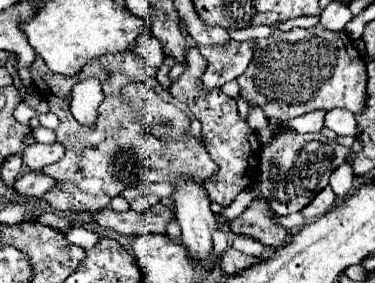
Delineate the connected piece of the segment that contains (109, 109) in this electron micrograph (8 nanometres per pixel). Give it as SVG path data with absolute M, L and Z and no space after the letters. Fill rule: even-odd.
M107 55L88 62L78 76L70 78L70 76L51 72L42 62L42 58L36 58L36 62L30 68L30 74L32 74L32 84L38 88L38 92L50 100L50 112L56 114L60 120L60 126L56 128L56 142L60 142L66 148L66 154L58 164L46 166L42 170L46 176L56 180L56 188L48 190L42 202L50 204L60 212L66 212L66 210L96 212L96 210L108 208L110 200L130 186L138 186L144 182L172 182L176 172L180 172L176 162L160 158L164 150L164 142L156 136L150 136L146 130L142 130L138 122L130 120L128 110L122 104L122 88L126 84L138 80L138 76L145 77L143 81L145 85L149 83L151 77L145 73L142 62L113 62L113 57ZM108 68L112 68L112 72L116 74L106 74ZM128 74L133 74L134 79L132 80L132 76ZM89 76L100 80L104 102L98 108L96 124L82 126L72 118L70 92L80 78Z

